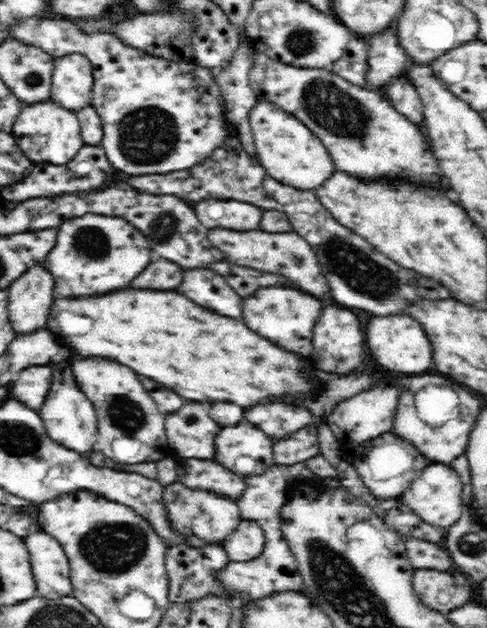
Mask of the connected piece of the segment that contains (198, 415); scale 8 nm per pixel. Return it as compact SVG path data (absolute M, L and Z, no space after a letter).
M190 403L180 413L170 415L166 421L168 437L172 447L187 458L214 460L216 457L216 437L222 431L222 427L210 417L208 403Z

